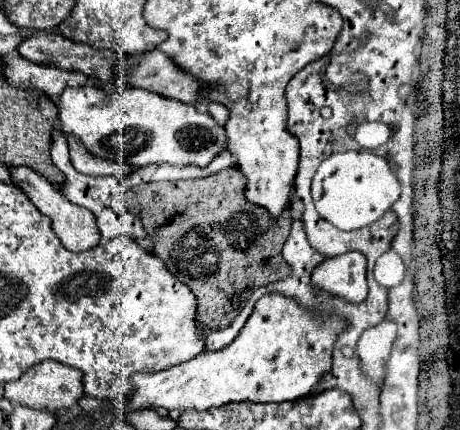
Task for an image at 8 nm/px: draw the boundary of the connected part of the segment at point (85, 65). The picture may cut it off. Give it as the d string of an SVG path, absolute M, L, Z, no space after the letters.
M37 32L33 36L29 36L27 40L23 40L17 48L17 52L31 60L31 62L37 62L37 64L43 64L43 66L55 66L55 68L61 68L61 70L73 70L73 72L83 72L87 76L97 76L101 80L111 80L113 78L113 72L111 72L111 66L119 60L119 56L115 52L109 52L109 50L97 50L97 48L91 48L87 44L75 44L71 40L65 40L61 38L61 34L55 34L55 32Z

